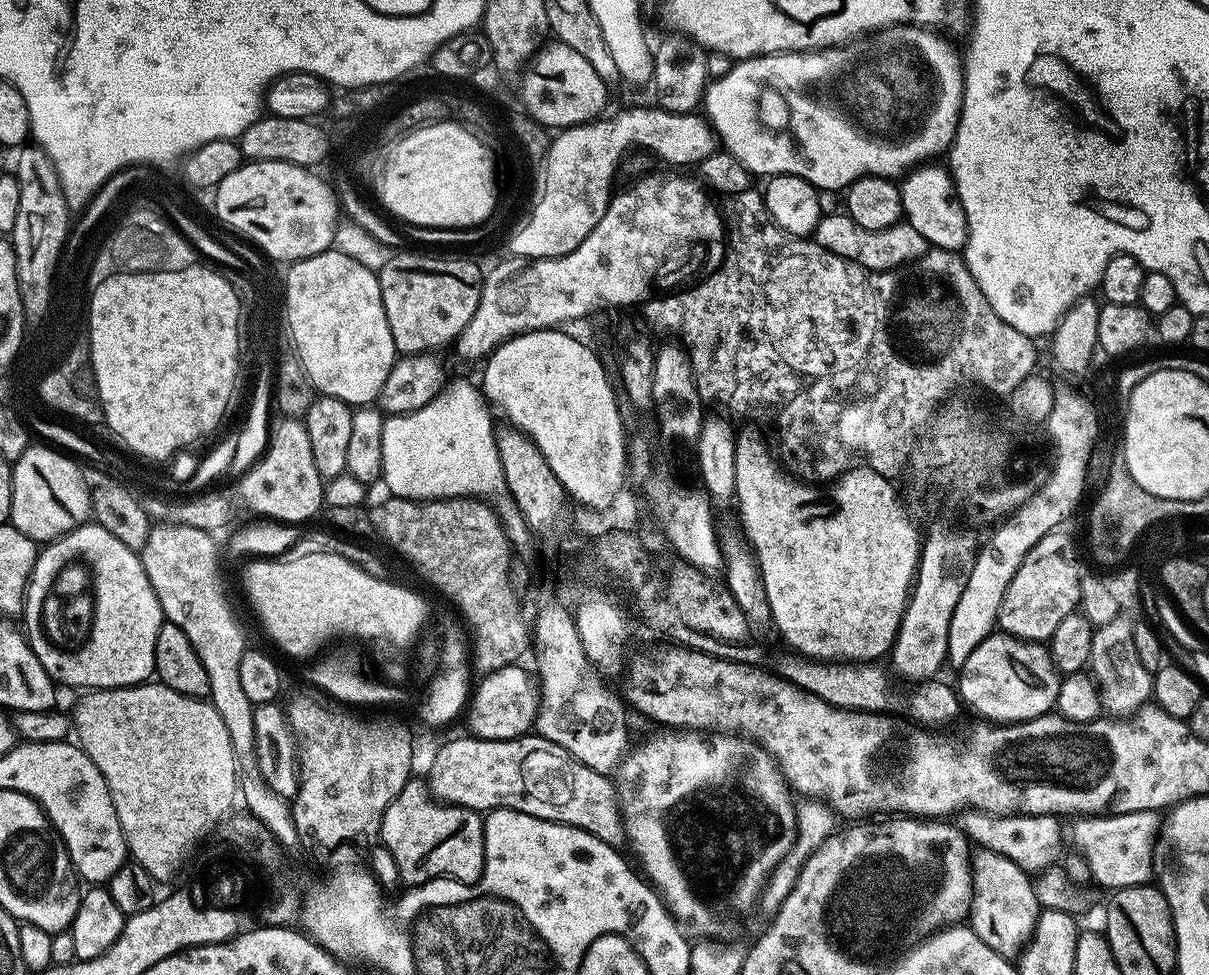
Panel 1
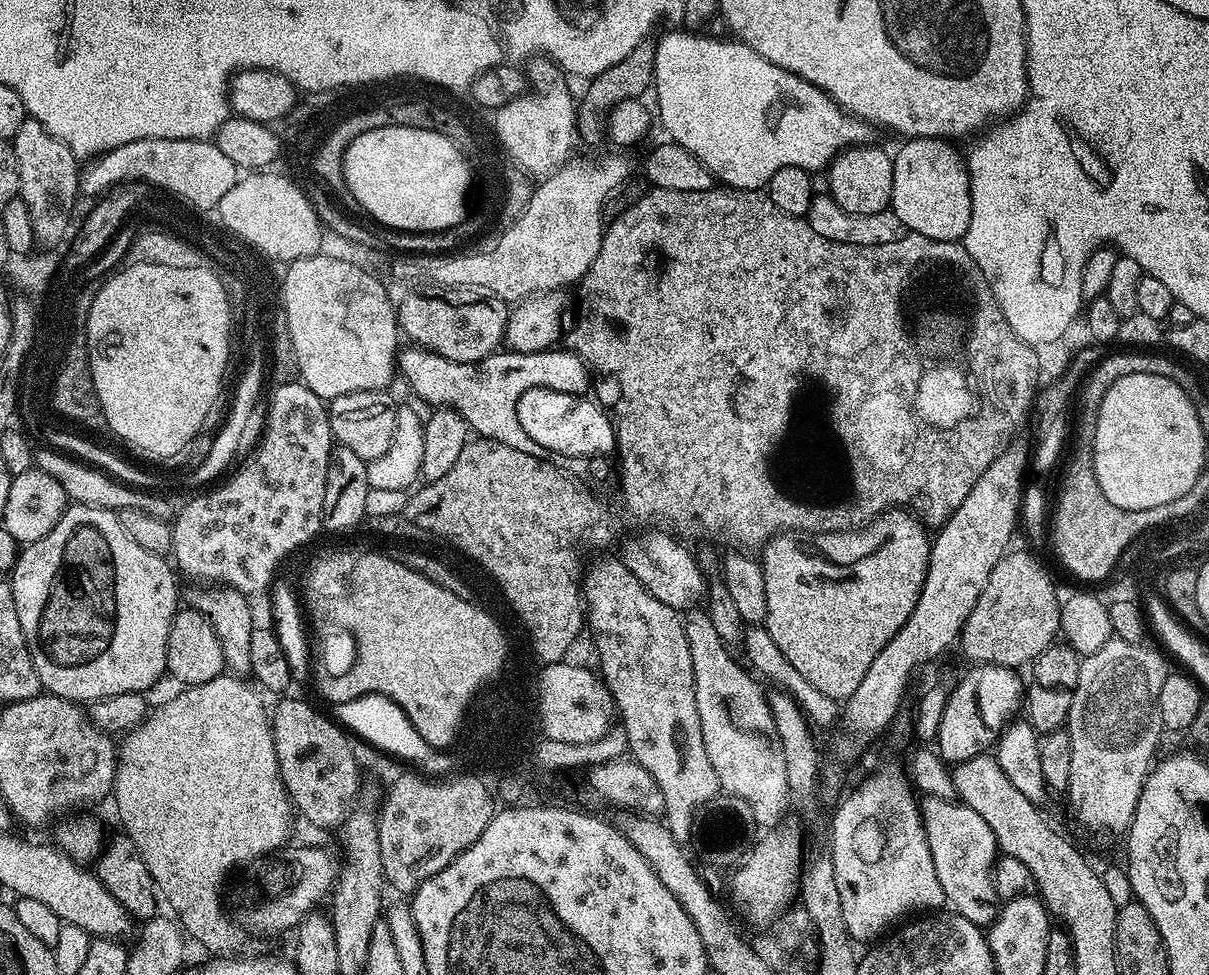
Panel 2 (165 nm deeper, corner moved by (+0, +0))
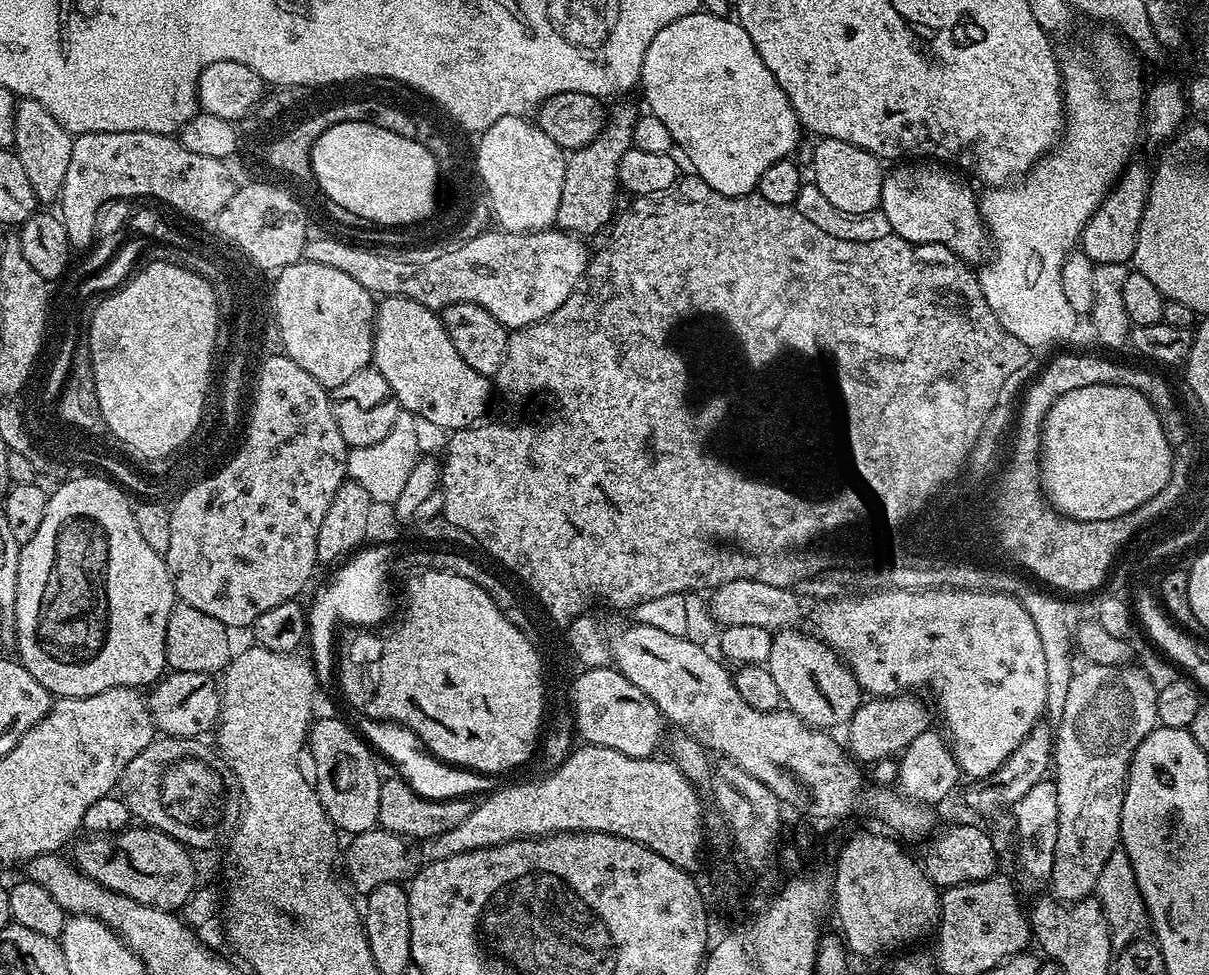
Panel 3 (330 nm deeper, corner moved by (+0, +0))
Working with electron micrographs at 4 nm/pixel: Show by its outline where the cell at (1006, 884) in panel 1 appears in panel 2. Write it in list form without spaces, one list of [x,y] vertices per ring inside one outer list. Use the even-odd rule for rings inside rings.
[[[924,796],[918,805],[947,907],[975,924],[991,924],[998,911],[998,897],[992,885],[992,869],[998,859],[994,832],[976,811],[962,802]]]

